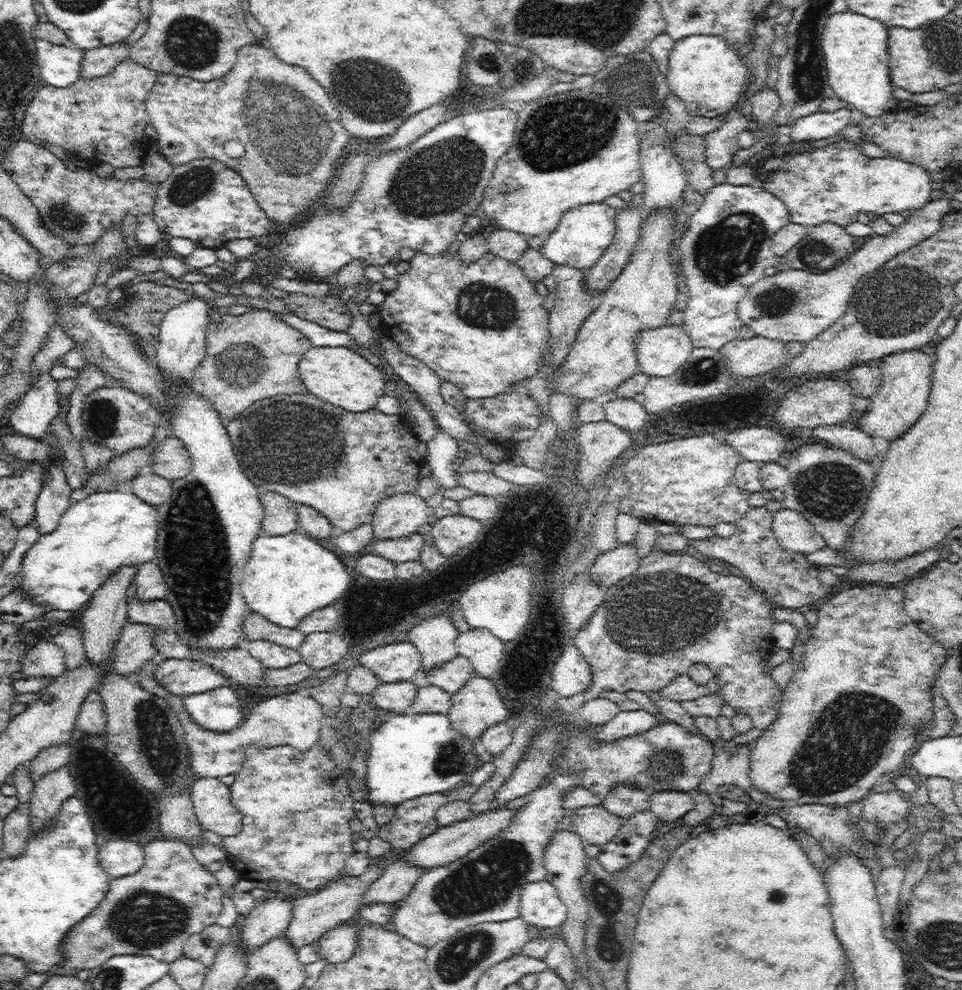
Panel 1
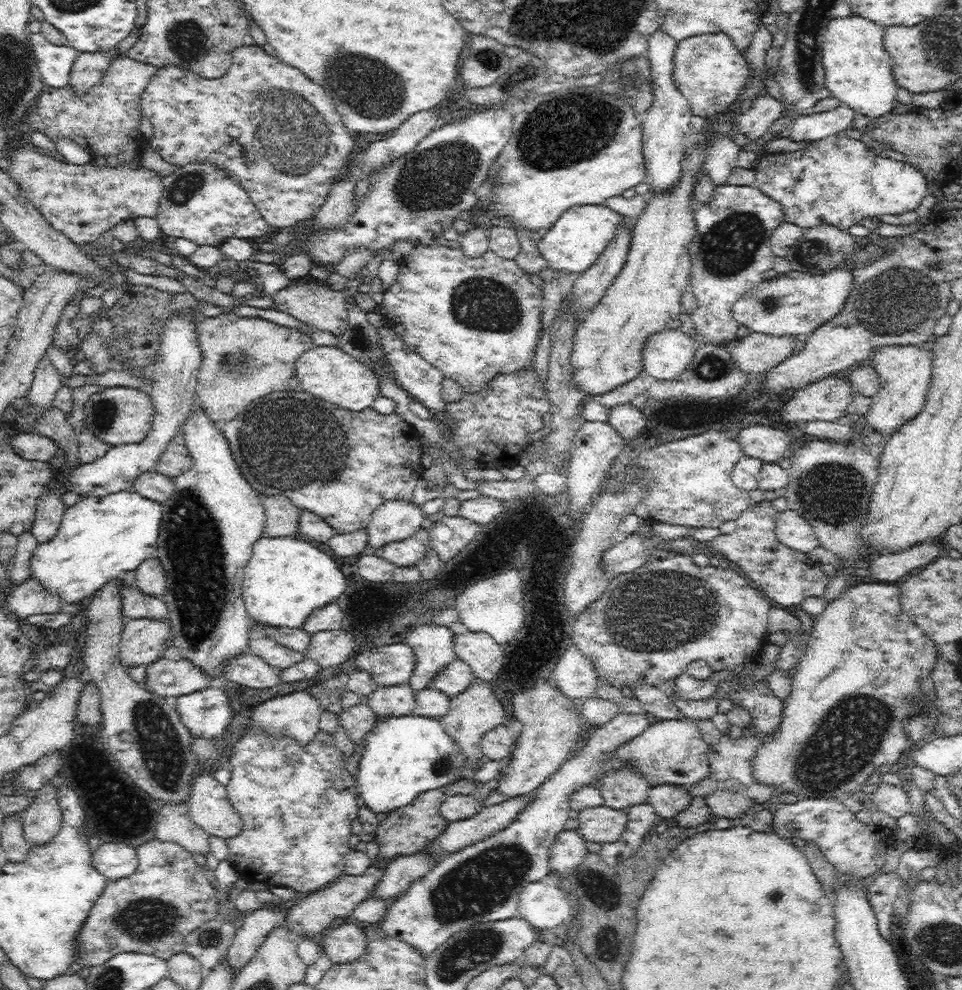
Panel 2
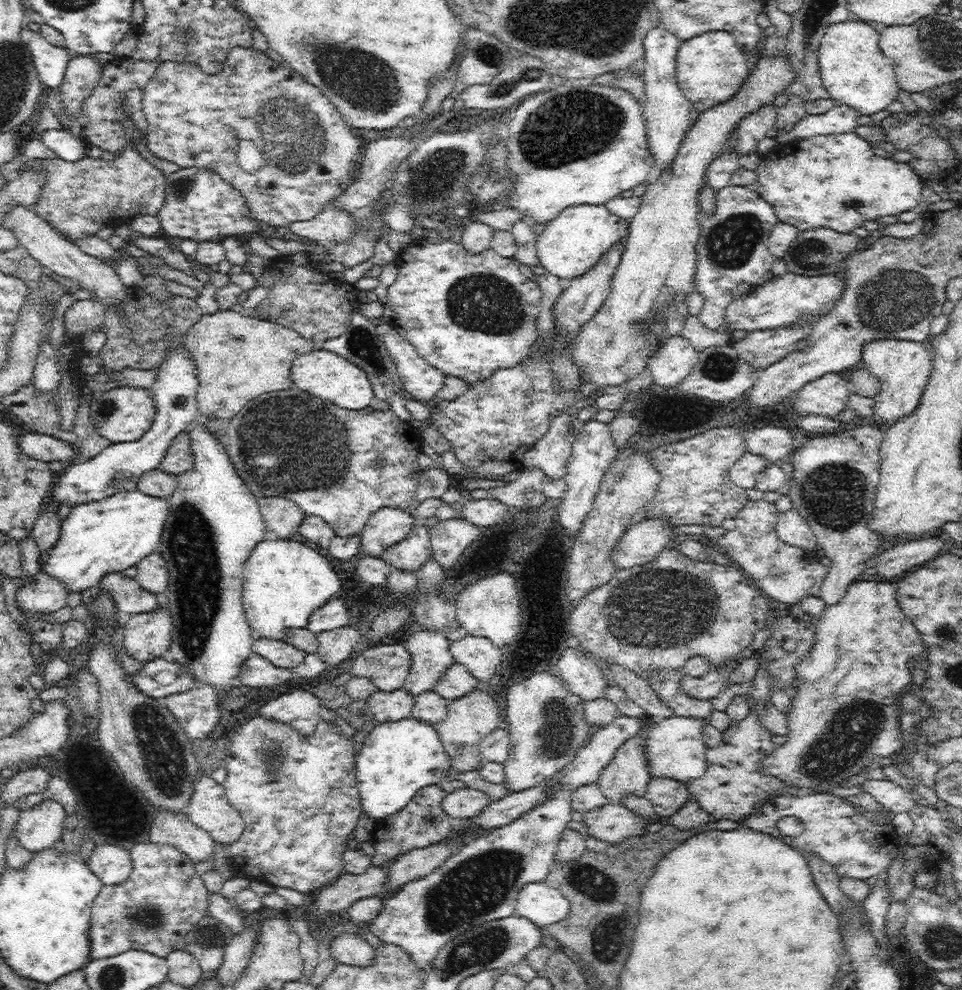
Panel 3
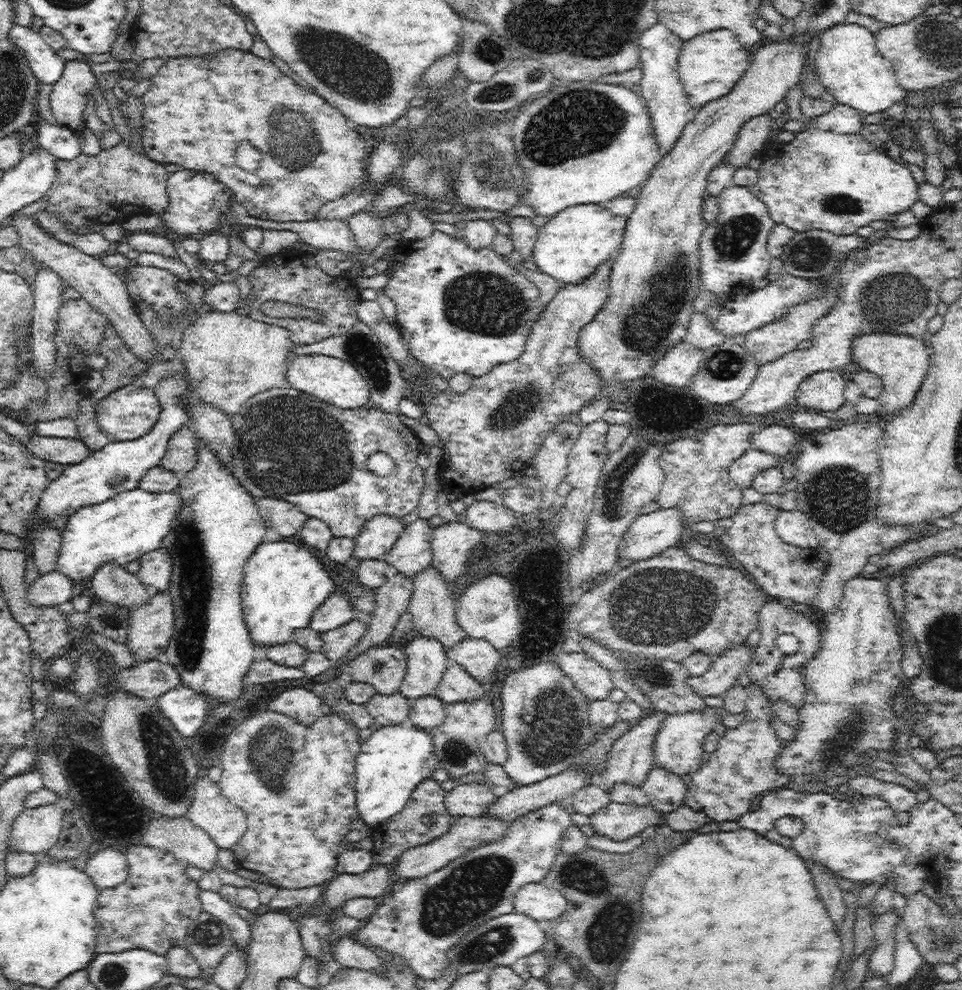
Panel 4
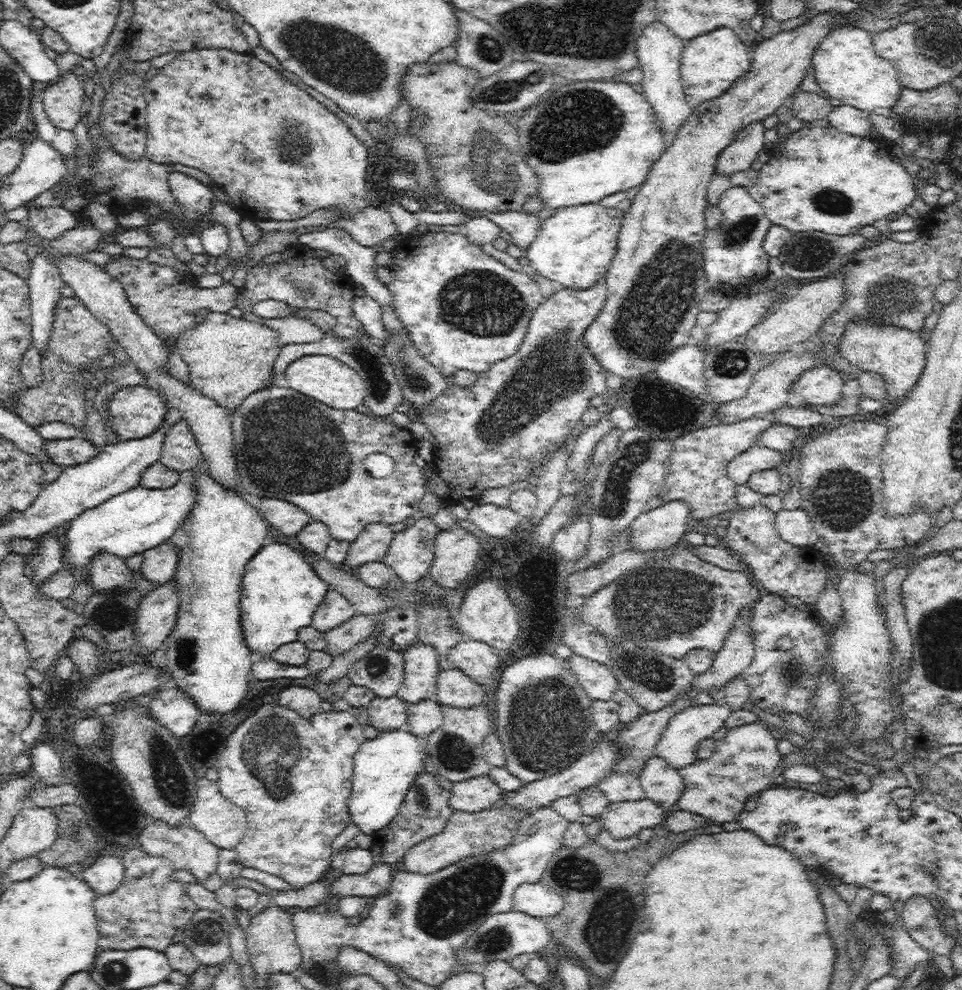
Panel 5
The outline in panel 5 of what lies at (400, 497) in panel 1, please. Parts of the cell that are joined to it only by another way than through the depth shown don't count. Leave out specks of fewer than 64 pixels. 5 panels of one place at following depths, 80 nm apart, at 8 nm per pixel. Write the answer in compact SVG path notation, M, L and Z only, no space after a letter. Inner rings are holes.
M369 524L360 532L356 540L350 542L350 548L343 564L348 563L359 567L370 561L382 561L390 548L394 535L391 524Z

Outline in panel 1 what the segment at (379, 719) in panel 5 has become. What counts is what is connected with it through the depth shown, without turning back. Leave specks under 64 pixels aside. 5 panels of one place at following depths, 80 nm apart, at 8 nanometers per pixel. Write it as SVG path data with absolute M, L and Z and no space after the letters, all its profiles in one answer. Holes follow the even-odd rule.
M410 681L380 683L372 694L375 706L391 715L401 715L416 699L417 687Z

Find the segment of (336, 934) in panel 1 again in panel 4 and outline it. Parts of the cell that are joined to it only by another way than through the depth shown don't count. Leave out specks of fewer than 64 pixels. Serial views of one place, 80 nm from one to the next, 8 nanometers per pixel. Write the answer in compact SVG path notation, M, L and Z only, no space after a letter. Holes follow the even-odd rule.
M342 937L332 948L333 958L342 966L363 971L379 971L383 961L371 949L356 939Z

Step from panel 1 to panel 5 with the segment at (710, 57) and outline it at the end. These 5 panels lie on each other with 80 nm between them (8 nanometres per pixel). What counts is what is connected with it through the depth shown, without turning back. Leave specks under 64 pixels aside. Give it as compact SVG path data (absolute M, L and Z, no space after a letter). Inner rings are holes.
M718 27L689 40L681 54L681 83L685 99L692 107L722 96L751 67L754 45L746 44L728 27Z

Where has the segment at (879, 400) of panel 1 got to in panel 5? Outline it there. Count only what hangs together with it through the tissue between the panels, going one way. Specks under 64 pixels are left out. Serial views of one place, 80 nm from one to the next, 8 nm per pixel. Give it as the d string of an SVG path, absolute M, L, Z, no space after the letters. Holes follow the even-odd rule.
M854 320L846 324L846 332L836 347L839 360L882 376L886 383L886 401L890 408L908 396L926 367L927 344L920 337L919 331L898 328L891 324L870 324L865 320Z

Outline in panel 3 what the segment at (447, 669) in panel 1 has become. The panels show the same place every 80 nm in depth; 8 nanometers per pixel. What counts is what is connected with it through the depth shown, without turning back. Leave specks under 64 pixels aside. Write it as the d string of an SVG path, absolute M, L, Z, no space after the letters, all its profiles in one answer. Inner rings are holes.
M460 663L451 664L444 676L440 678L438 684L433 688L437 693L446 699L458 699L473 690L484 688L483 685L466 666Z

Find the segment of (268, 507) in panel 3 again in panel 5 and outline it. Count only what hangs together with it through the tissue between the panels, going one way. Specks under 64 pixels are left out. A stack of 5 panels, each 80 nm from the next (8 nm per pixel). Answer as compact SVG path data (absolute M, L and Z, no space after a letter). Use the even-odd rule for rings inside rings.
M261 498L257 506L259 515L270 527L288 536L297 535L313 518L293 503L276 498Z

